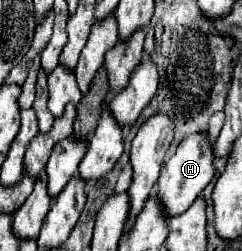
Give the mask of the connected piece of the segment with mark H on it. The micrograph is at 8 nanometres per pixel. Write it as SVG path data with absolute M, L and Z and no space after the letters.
M189 135L177 145L177 151L163 165L159 181L157 181L159 199L161 199L163 207L165 207L167 217L179 215L179 213L187 211L187 207L191 207L191 203L197 199L197 195L205 189L205 185L215 175L213 159L215 159L215 153L213 153L213 145L211 145L207 135L205 135L205 143L203 143L203 135Z

